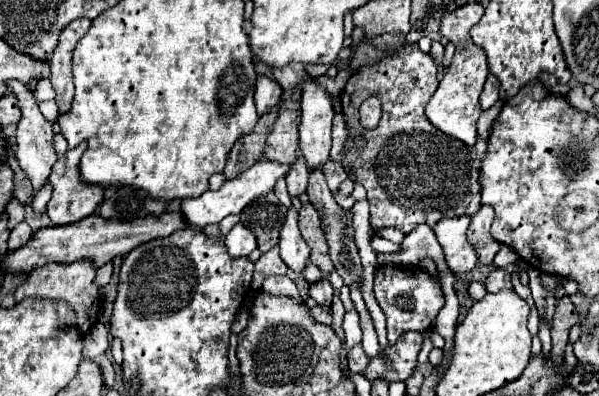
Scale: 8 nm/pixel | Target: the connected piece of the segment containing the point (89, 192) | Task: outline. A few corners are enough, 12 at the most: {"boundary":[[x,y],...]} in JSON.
{"boundary":[[85,143],[59,155],[47,215],[53,225],[89,217],[105,187],[81,181]]}

